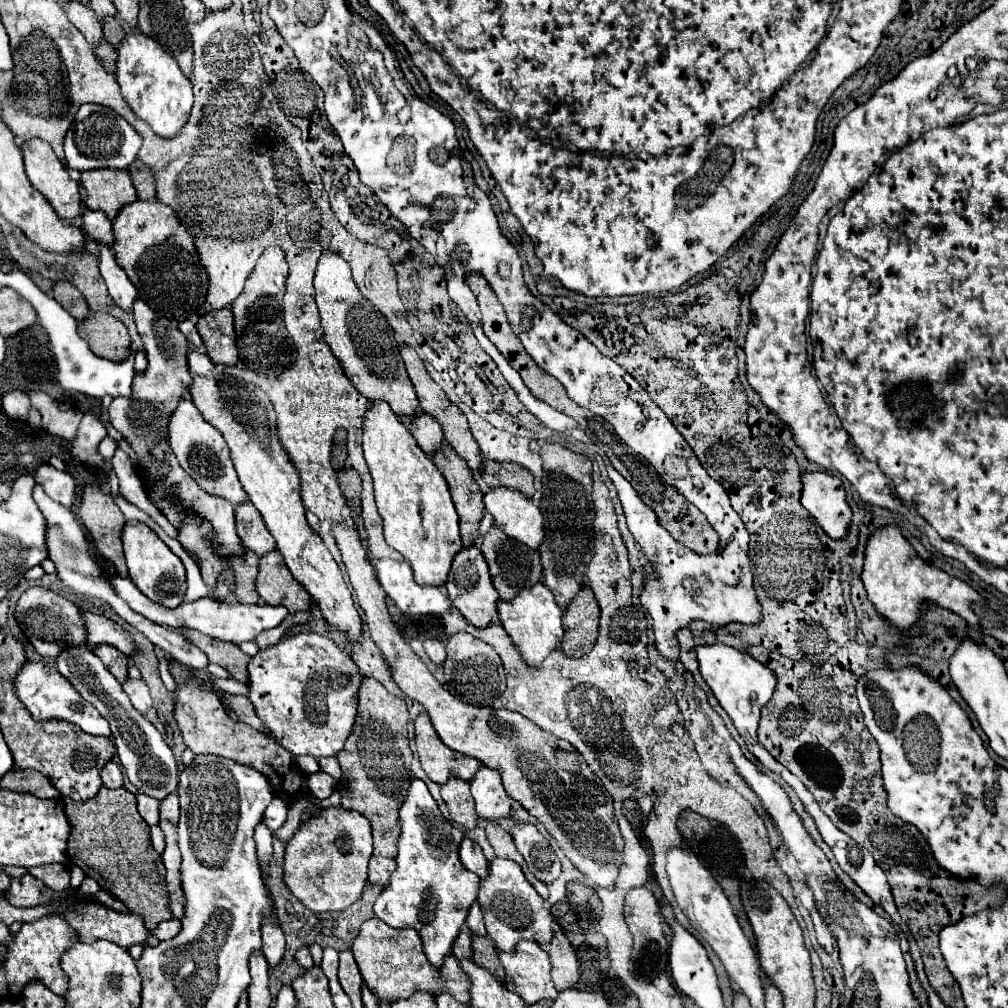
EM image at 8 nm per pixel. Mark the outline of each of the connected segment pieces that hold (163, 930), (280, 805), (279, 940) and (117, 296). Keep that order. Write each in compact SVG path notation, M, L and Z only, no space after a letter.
M171 918L171 920L167 920L167 922L161 922L161 924L155 928L153 936L155 936L157 940L171 940L171 938L175 938L179 932L181 932L181 922L179 922L177 918Z
M273 798L273 802L265 810L265 818L263 818L265 826L271 832L275 832L275 830L279 830L283 826L285 818L287 818L287 804L281 798Z
M267 918L263 922L263 956L267 958L269 966L275 968L283 960L285 952L285 938L283 932L279 930L279 920L277 918Z
M99 246L97 250L99 250L99 270L101 270L101 276L105 278L111 298L119 308L123 308L125 312L131 312L137 300L135 286L129 282L127 274L115 264L115 256L109 248Z

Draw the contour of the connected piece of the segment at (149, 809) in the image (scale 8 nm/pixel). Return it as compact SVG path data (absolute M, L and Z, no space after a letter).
M137 794L137 808L139 814L143 816L143 820L153 826L159 822L159 800L157 798L149 798L147 794Z

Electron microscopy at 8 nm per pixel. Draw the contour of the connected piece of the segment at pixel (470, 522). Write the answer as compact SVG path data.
M443 442L439 452L435 452L433 462L449 484L449 492L453 496L453 504L457 508L459 522L461 522L463 546L465 548L473 546L479 536L477 534L479 522L485 512L483 494L479 490L479 484L477 484L475 476L471 474L469 466L455 454L455 450L451 450L451 446L447 442Z

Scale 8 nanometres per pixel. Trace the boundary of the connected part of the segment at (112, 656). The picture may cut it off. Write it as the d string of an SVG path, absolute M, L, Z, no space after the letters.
M99 644L93 648L95 650L95 656L99 656L99 660L105 664L105 668L123 684L129 676L127 676L127 656L119 650L115 650L113 646L107 646L107 644Z

